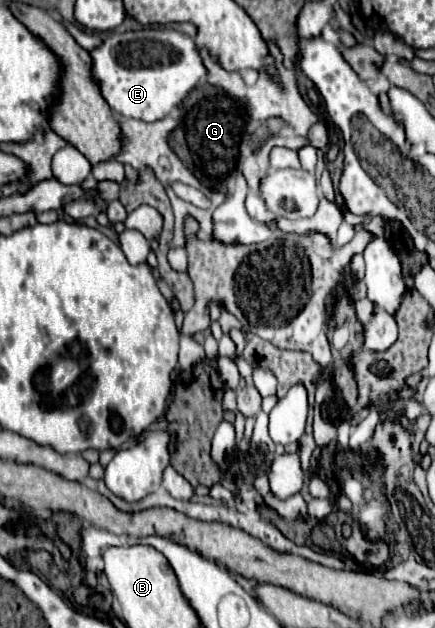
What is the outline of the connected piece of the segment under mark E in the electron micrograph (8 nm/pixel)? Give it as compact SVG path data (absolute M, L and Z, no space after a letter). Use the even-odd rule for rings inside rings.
M141 29L141 31L111 33L111 35L105 35L101 45L89 51L89 55L91 55L91 75L95 83L99 83L99 91L103 99L113 109L113 113L129 119L157 121L167 115L175 115L179 125L181 99L207 75L207 69L199 59L199 51L195 49L193 39L173 29Z

